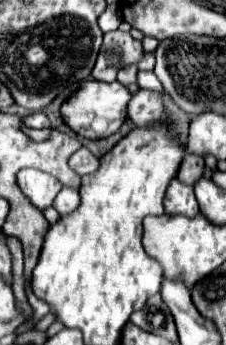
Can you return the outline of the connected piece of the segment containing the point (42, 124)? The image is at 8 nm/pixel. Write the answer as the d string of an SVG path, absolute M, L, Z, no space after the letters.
M32 113L32 115L24 117L24 125L30 129L46 129L46 127L50 127L50 121L44 113Z

